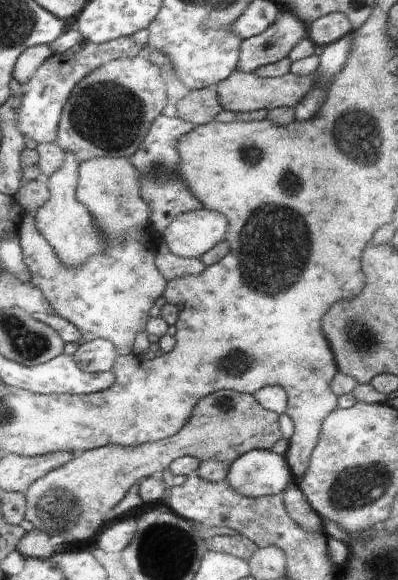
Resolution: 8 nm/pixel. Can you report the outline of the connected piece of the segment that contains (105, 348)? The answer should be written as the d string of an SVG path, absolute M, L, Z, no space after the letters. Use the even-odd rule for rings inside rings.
M94 338L89 342L84 342L77 347L78 351L73 353L73 357L75 362L79 364L80 368L83 368L85 372L109 372L113 369L113 365L115 359L118 358L116 348L111 341L102 339L102 338Z

